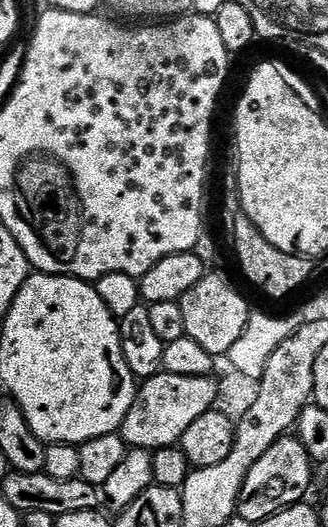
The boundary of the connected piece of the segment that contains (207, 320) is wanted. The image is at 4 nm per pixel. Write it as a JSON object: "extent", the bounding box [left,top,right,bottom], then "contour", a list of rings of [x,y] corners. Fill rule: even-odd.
{"extent":[179,270,251,358],"contour":[[[213,270],[206,271],[205,277],[195,282],[195,286],[181,296],[179,303],[183,319],[187,321],[186,336],[199,342],[199,346],[203,346],[203,350],[214,358],[228,357],[231,346],[239,342],[251,315],[251,307],[245,301],[244,294],[223,273]]]}

